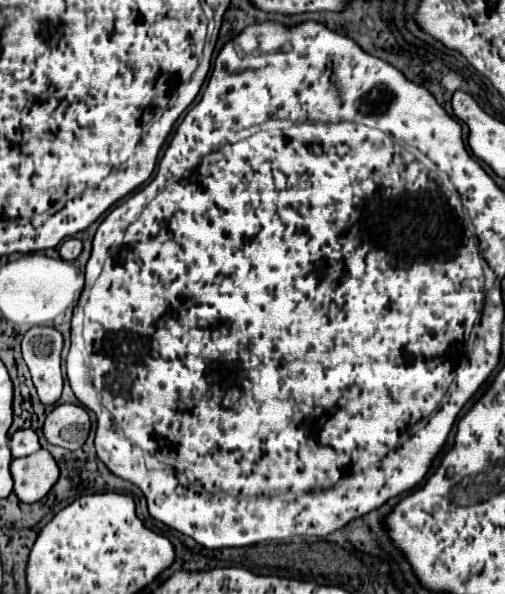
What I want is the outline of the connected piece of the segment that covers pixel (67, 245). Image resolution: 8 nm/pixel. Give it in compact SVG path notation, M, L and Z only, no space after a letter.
M71 237L71 239L67 239L61 247L59 247L59 255L61 255L61 259L65 259L65 261L75 261L77 257L79 257L79 253L81 253L81 241L79 239L75 239L75 237Z

